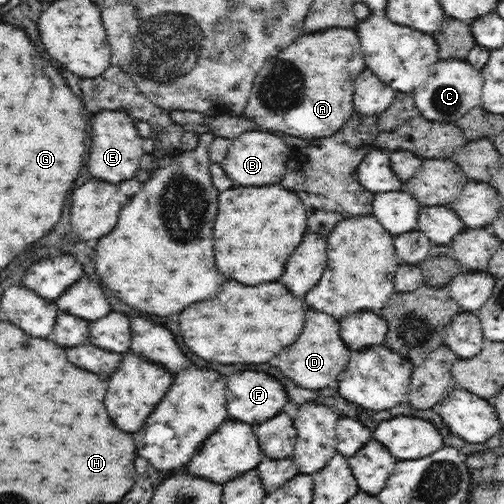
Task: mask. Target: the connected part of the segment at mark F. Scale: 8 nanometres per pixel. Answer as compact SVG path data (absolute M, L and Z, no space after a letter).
M236 372L226 386L228 414L248 424L274 418L288 402L284 386L266 372Z

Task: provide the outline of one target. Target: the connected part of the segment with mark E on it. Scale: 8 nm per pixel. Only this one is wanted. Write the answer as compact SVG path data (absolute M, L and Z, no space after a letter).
M126 111L98 112L92 120L92 150L88 160L88 172L112 184L130 180L140 170L140 159L144 154L142 136L138 133L136 122Z

